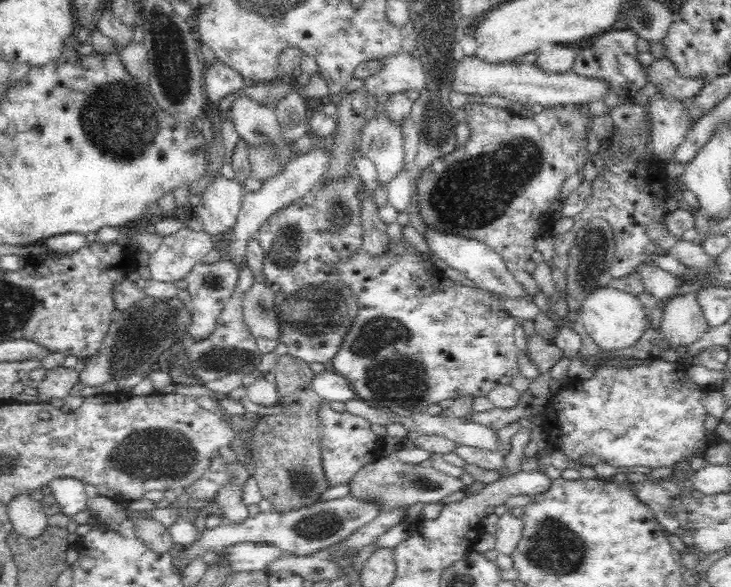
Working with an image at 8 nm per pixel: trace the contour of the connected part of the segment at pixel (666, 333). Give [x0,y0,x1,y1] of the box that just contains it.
[660,293,711,347]

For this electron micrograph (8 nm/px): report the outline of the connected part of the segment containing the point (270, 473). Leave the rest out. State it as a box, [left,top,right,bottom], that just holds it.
[249,353,327,511]

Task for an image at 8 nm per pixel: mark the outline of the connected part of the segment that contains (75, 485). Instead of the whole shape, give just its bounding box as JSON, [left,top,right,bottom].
[48,477,88,518]

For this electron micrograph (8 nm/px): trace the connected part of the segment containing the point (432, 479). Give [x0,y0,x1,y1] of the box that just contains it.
[347,456,467,513]

